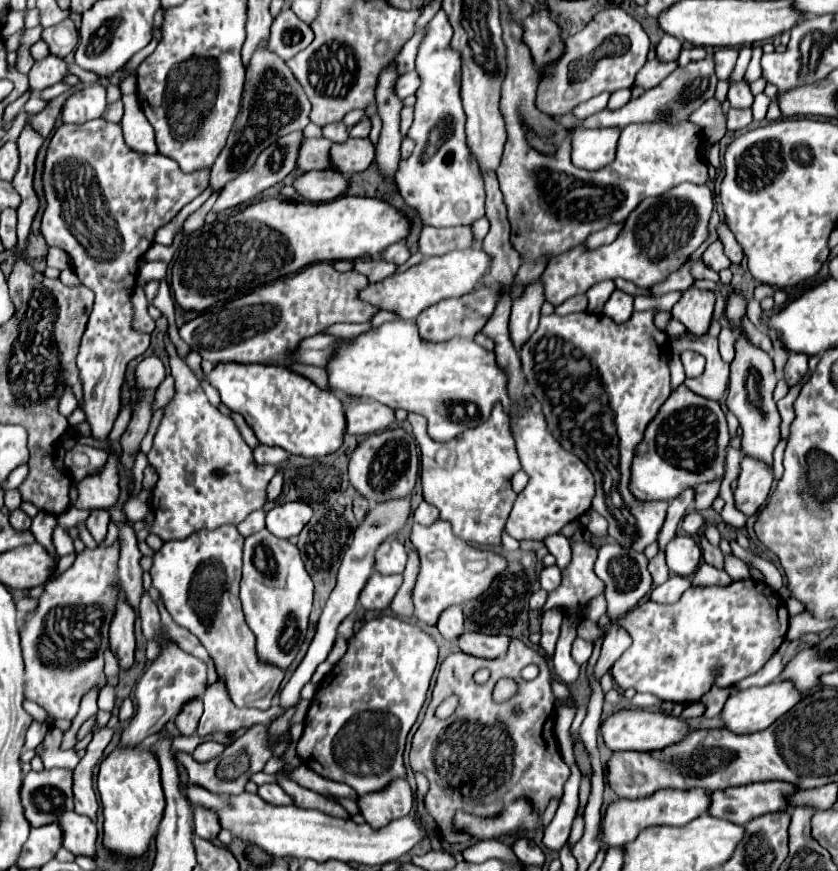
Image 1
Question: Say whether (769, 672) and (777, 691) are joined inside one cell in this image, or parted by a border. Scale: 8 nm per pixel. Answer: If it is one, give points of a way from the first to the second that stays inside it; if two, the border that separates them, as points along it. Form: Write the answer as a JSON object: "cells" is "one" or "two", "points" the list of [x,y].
{"cells":"two","points":[[737,689],[748,689],[749,687],[767,686],[768,684],[774,682],[774,680],[779,679]]}

